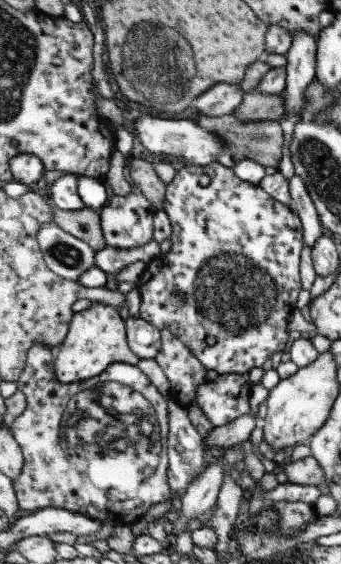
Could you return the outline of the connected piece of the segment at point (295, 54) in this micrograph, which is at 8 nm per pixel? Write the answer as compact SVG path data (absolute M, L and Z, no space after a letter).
M295 31L290 36L290 47L285 53L286 64L285 69L285 87L283 88L283 107L285 112L282 113L282 117L279 119L280 129L283 138L282 159L276 168L279 173L289 180L293 177L293 163L291 163L290 157L290 144L293 136L294 126L301 120L300 113L301 107L305 105L305 87L311 83L311 79L315 77L315 52L316 52L316 40L303 33L303 31Z

